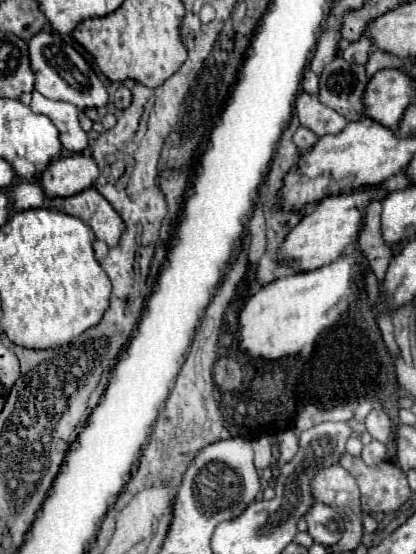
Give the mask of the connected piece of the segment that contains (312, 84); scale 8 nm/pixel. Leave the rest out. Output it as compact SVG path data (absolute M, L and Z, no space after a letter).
M305 70L305 74L303 74L303 82L301 82L301 86L303 86L303 90L305 92L309 92L309 94L317 94L319 92L319 78L317 78L317 74L313 72L313 70Z

